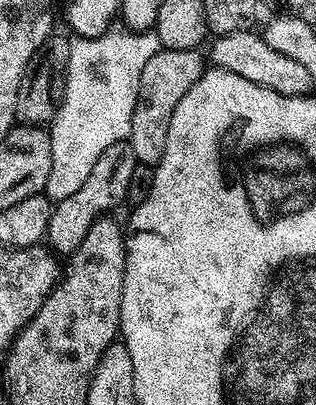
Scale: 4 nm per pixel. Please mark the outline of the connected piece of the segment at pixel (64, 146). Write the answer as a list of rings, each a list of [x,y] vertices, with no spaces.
[[[109,28],[96,36],[77,36],[70,47],[68,78],[60,109],[50,122],[50,179],[46,196],[55,203],[74,195],[94,162],[115,141],[127,141],[134,103],[138,99],[138,79],[142,67],[162,48],[154,31]]]

